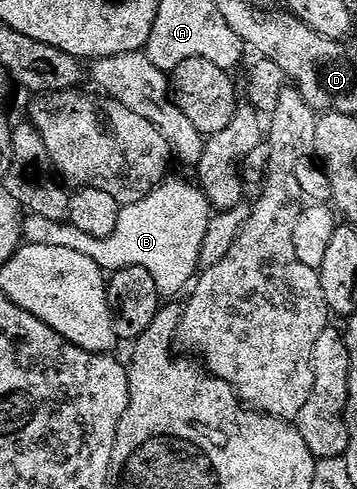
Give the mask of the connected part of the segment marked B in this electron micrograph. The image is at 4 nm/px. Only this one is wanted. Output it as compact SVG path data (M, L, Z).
M169 174L147 195L139 198L139 202L121 205L119 222L115 222L115 230L111 230L107 238L91 238L91 234L75 230L75 226L68 222L43 218L43 214L30 211L22 215L21 238L24 243L42 244L44 247L67 246L77 254L87 254L87 258L102 270L143 266L143 270L155 278L157 291L162 297L169 298L172 292L179 291L181 287L184 289L198 271L199 248L210 215L209 200L194 181Z

